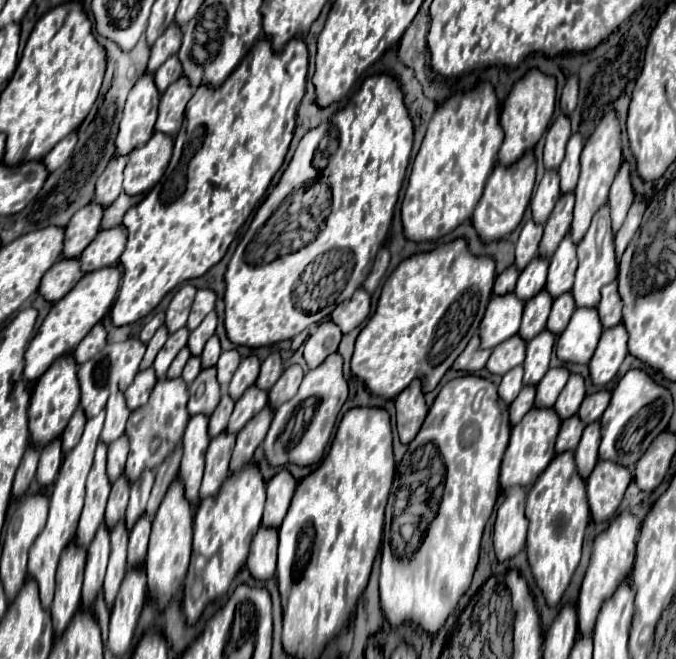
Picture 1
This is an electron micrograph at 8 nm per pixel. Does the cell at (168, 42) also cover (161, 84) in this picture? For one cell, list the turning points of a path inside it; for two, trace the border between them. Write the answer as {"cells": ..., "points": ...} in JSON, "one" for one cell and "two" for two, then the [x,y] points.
{"cells":"two","points":[[154,75],[154,72],[156,72],[156,70],[158,70],[158,68],[160,68],[160,66],[169,57],[172,57],[174,54],[177,54]]}

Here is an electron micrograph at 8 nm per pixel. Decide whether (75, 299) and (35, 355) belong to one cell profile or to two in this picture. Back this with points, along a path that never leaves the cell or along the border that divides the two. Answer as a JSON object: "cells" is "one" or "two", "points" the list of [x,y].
{"cells":"one","points":[[64,314],[56,333],[33,351]]}

